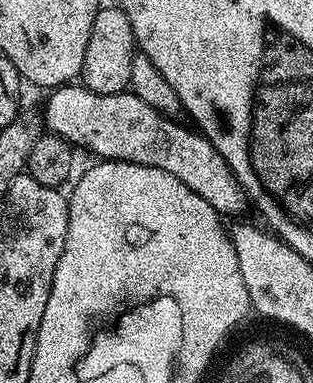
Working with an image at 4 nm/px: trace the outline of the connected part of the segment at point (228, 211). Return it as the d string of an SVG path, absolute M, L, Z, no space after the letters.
M71 82L53 89L46 100L44 128L51 136L67 140L75 149L83 148L94 158L122 160L126 164L139 164L172 174L180 178L188 190L200 194L218 212L219 217L238 218L248 208L246 194L234 171L208 142L208 138L191 127L180 128L173 119L161 115L129 90L116 94L96 94Z

